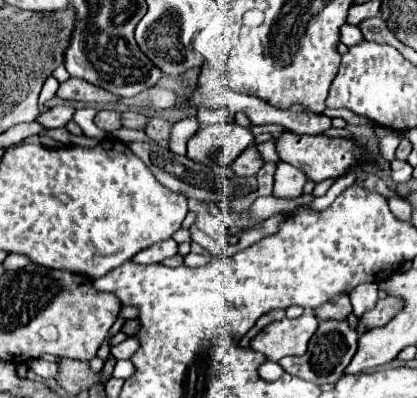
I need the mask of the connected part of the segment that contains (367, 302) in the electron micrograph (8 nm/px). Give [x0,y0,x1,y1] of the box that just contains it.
[349,284,379,318]

